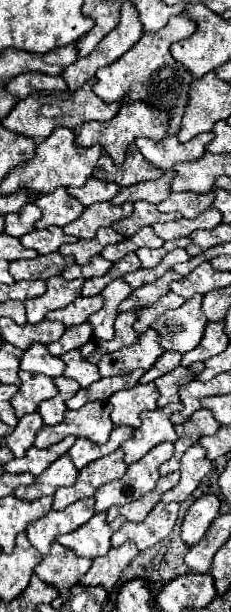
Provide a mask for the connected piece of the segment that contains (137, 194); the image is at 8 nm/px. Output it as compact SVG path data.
M170 172L154 182L140 182L140 184L134 184L134 186L126 186L126 188L120 188L118 194L110 200L114 206L120 206L122 202L138 202L138 200L146 200L146 202L152 202L152 204L158 204L162 202L172 190L170 190L170 182L172 182L172 176Z

